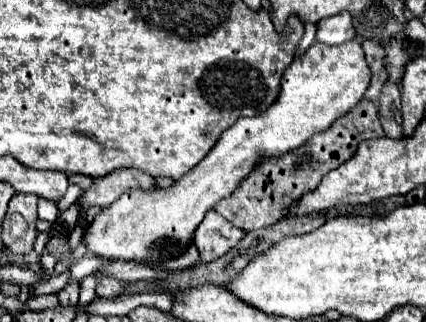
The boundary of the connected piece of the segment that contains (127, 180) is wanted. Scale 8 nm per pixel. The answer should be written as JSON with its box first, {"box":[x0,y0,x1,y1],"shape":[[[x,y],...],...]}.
{"box":[79,168,153,218],"shape":[[[117,168],[107,176],[95,178],[93,184],[79,198],[79,218],[86,217],[89,206],[101,206],[101,208],[109,206],[127,188],[133,188],[133,186],[147,188],[150,179],[153,178],[149,174],[137,168]]]}

